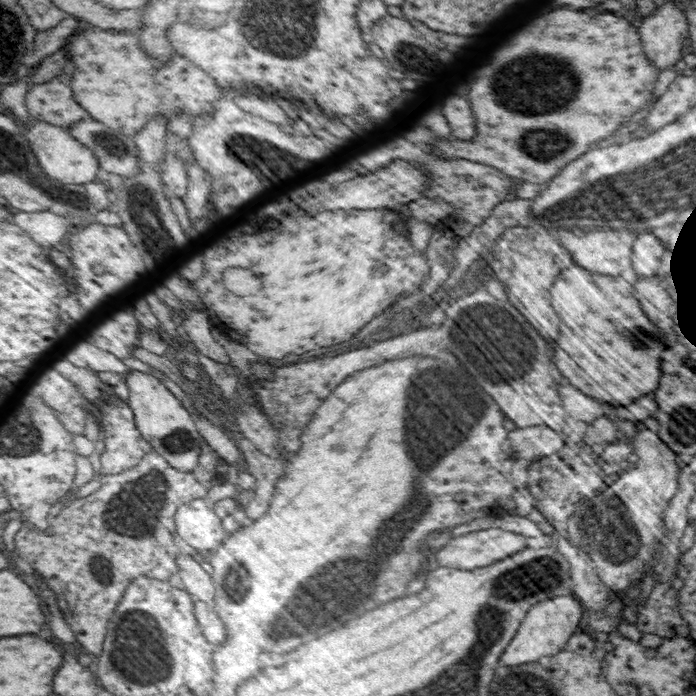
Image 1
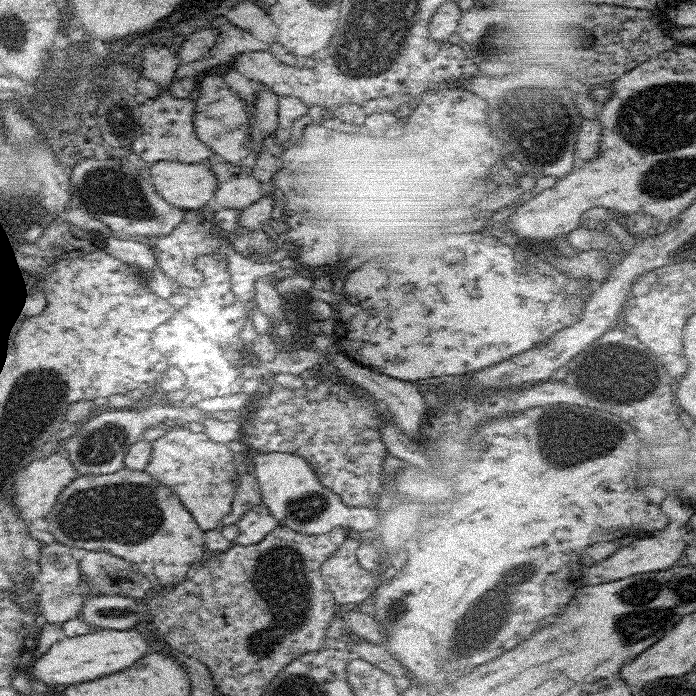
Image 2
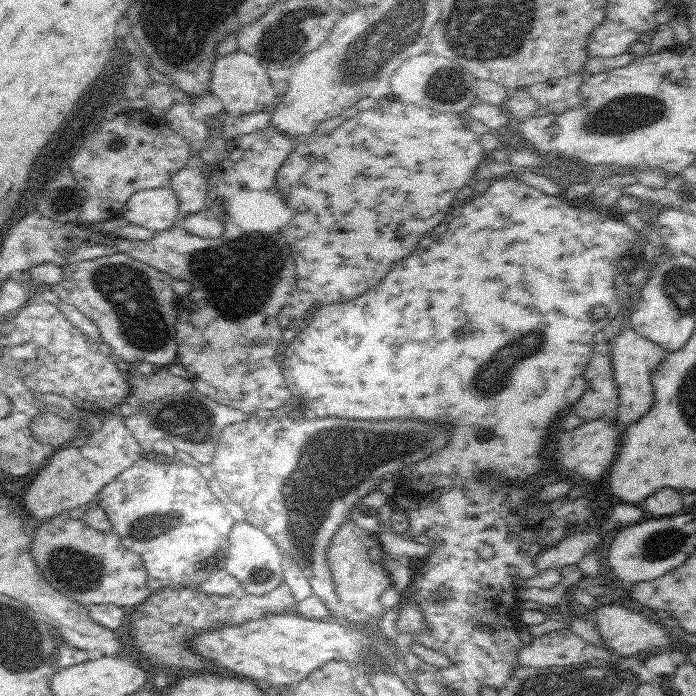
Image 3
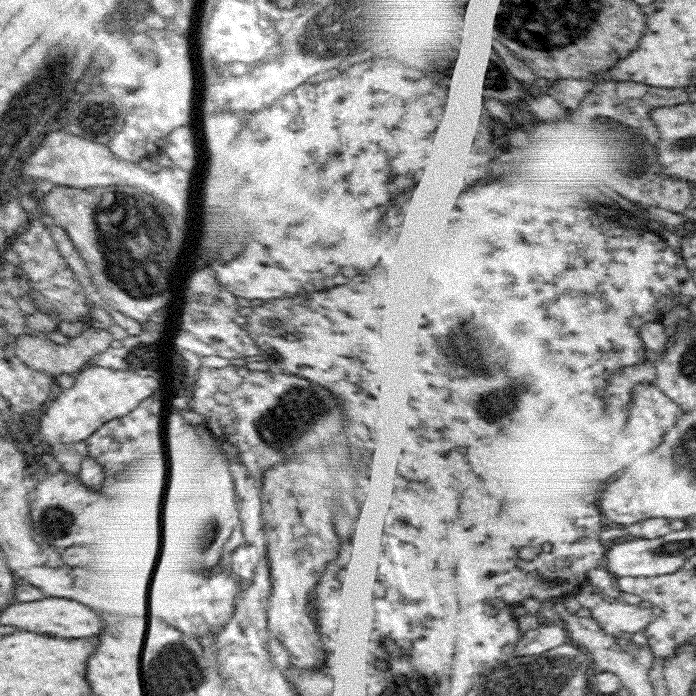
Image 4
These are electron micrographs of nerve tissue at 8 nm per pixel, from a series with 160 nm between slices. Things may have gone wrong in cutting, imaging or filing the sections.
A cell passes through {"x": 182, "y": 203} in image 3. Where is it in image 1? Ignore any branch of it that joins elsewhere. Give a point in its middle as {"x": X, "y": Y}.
{"x": 117, "y": 84}

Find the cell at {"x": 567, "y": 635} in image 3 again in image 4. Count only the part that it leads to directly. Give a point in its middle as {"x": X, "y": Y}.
{"x": 545, "y": 638}

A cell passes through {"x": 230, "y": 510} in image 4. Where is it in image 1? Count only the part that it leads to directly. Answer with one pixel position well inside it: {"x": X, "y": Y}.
{"x": 162, "y": 419}

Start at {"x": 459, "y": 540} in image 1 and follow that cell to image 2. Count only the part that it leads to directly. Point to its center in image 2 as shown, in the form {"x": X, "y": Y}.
{"x": 661, "y": 551}

